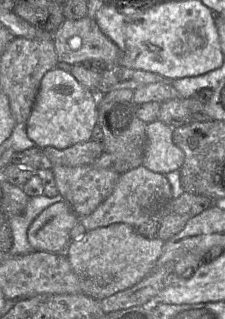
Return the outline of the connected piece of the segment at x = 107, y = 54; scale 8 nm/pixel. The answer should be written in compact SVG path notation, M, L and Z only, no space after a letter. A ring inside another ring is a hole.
M87 16L77 20L65 19L53 33L53 41L58 62L75 65L85 61L98 61L107 66L119 65L119 48L102 33L95 20Z

